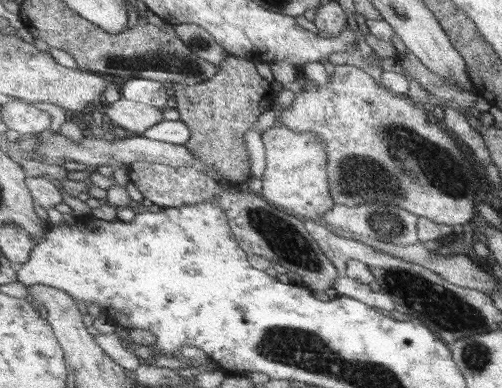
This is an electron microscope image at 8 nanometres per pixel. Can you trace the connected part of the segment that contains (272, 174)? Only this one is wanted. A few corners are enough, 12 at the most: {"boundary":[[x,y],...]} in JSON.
{"boundary":[[267,127],[261,198],[321,222],[336,206],[327,144]]}

